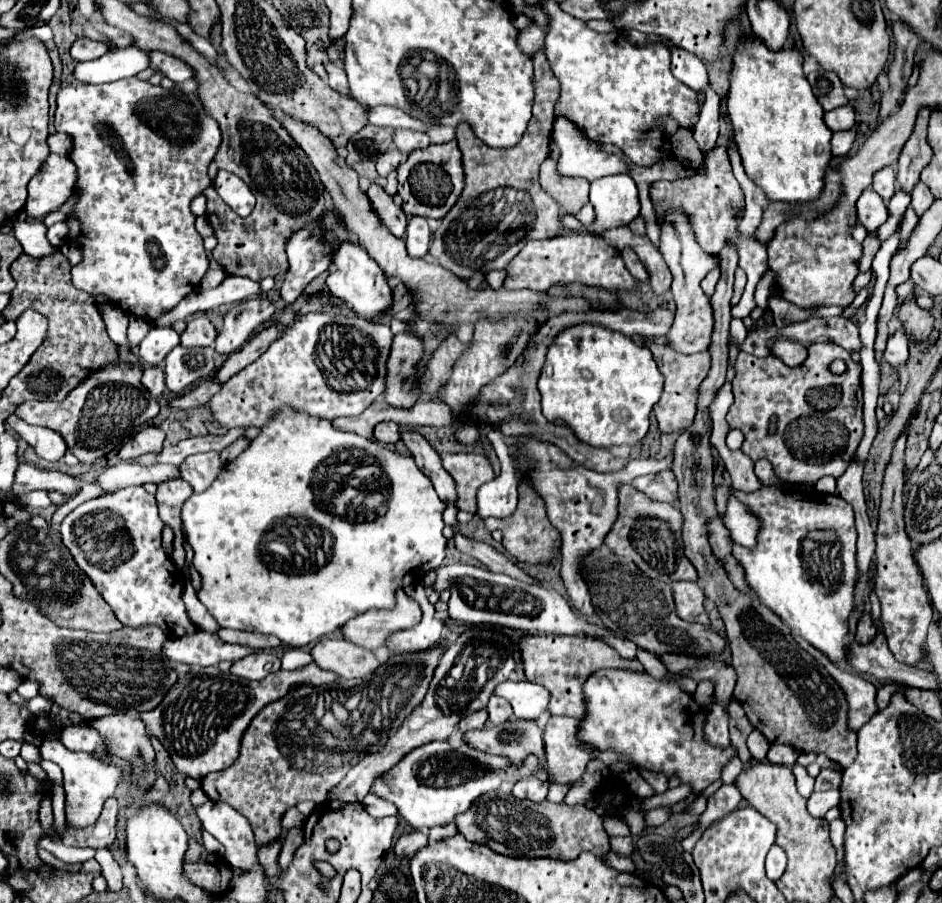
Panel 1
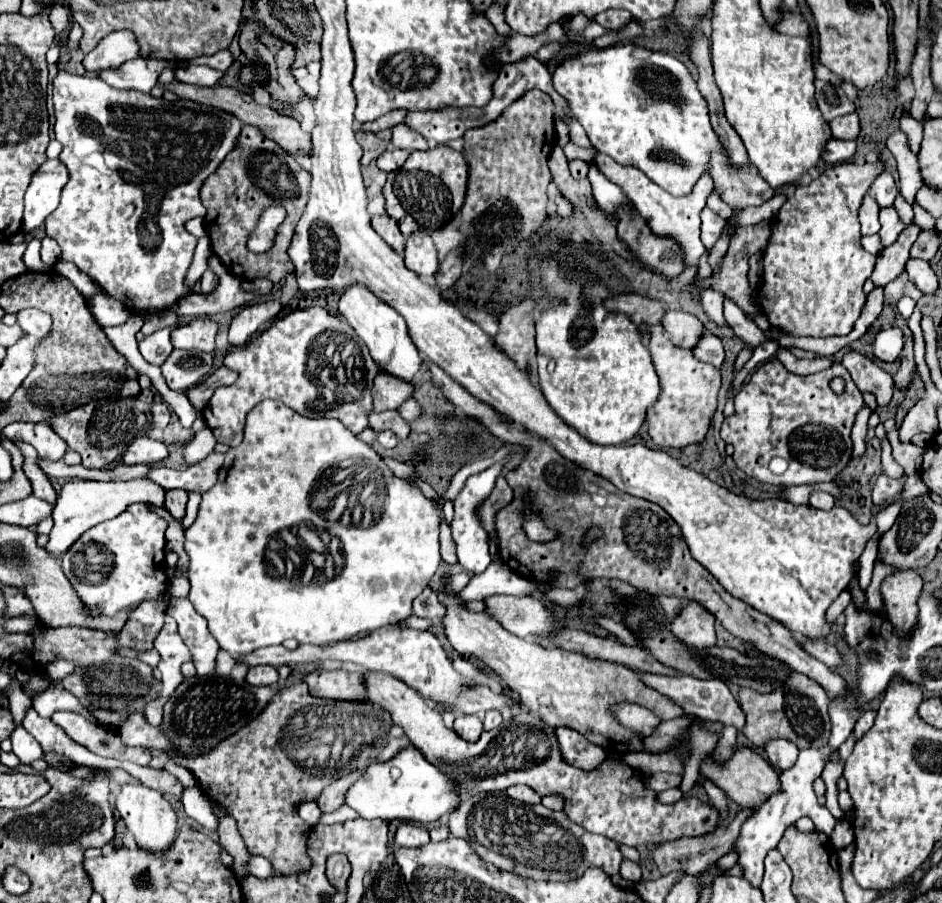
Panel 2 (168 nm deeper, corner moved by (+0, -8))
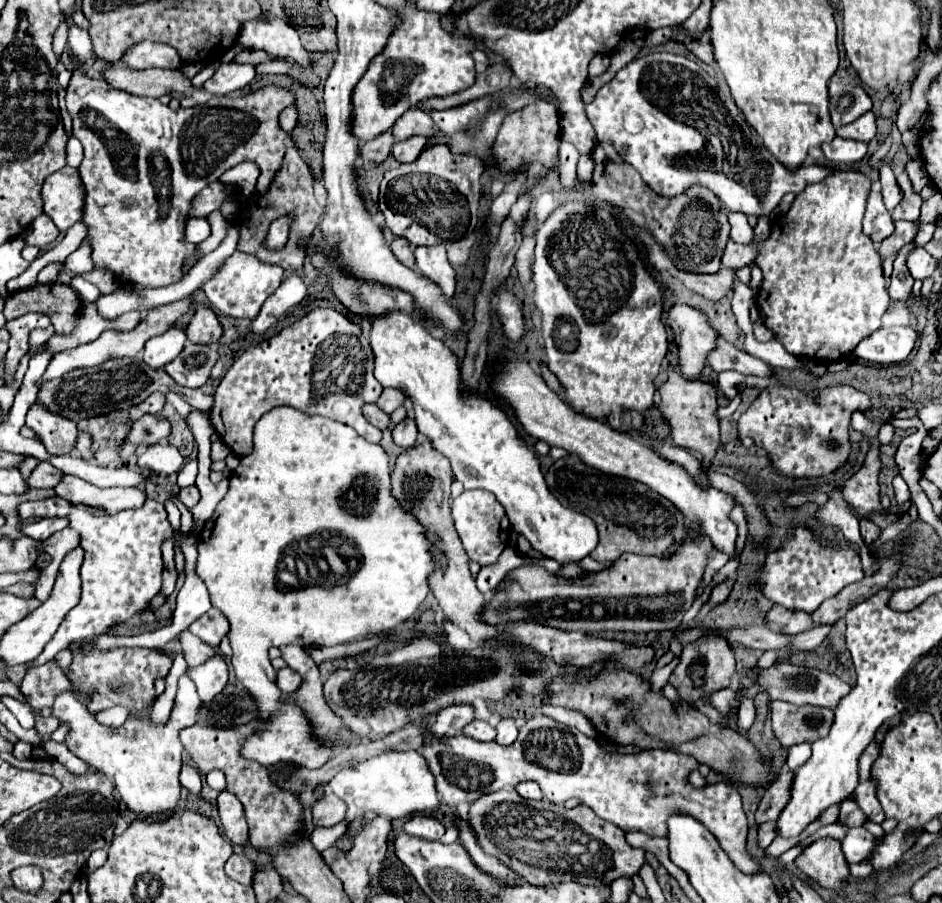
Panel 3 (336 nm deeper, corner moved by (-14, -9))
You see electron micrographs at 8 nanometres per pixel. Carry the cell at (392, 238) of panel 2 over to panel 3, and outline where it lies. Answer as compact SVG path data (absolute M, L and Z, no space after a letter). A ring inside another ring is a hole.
M394 238L392 240L392 252L396 254L396 258L400 258L400 262L404 262L406 266L414 268L414 252L412 252L412 244L404 238Z

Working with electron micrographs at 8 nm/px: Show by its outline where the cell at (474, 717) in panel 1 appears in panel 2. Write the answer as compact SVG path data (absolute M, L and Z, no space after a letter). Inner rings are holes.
M460 715L454 721L454 731L466 741L476 741L482 733L482 721L476 715Z

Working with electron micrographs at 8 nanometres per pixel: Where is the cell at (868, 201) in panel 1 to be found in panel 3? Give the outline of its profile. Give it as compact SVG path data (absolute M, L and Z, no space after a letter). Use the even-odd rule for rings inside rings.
M872 188L864 214L864 234L868 234L872 242L882 242L892 232L894 232L894 222L890 218L888 208L884 206L880 188Z

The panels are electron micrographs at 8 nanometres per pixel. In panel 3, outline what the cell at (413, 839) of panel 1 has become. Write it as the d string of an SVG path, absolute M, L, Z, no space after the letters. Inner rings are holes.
M414 816L404 824L404 832L424 840L440 840L444 836L444 826L432 816Z

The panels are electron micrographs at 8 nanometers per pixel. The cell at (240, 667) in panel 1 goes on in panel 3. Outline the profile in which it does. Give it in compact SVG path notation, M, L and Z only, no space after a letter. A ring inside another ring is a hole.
M284 668L284 670L278 670L278 672L276 672L276 684L278 684L278 688L288 696L288 694L296 692L296 688L300 686L300 676L298 676L294 670Z

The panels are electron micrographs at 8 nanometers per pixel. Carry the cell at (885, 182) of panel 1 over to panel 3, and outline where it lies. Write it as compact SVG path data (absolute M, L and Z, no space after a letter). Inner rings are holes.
M882 166L880 168L880 182L882 182L882 196L884 196L884 204L888 210L892 210L900 198L902 198L902 190L896 182L896 176L892 172L890 166Z

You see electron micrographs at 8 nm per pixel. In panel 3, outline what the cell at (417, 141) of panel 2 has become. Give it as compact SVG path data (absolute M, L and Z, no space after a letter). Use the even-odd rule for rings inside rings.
M412 108L406 114L402 114L400 120L394 124L394 136L398 140L408 140L412 136L426 136L432 138L432 118L428 114L422 114L422 110Z

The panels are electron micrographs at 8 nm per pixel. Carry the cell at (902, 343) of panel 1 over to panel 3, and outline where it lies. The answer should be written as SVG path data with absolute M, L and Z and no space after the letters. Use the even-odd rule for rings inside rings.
M910 326L880 328L856 346L854 356L878 364L904 362L916 344L916 338L918 334Z

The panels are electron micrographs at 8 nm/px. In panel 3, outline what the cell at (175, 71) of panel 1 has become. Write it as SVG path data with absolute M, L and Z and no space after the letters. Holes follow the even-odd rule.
M220 64L216 74L204 82L204 90L208 90L210 94L228 94L232 90L240 90L246 84L250 84L250 80L256 76L254 66L252 64Z

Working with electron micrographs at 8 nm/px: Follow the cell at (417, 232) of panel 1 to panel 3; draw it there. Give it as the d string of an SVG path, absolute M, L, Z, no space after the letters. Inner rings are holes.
M436 244L436 246L416 246L414 248L414 256L416 256L416 268L428 276L432 282L436 282L442 292L452 298L454 294L454 268L452 264L448 262L448 256L446 256L446 248L444 244Z

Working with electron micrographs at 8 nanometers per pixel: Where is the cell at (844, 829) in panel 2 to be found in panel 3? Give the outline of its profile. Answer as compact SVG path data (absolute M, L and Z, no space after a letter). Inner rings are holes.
M850 828L846 838L842 840L844 856L848 858L850 864L858 864L858 862L870 858L872 842L874 842L874 836L870 832L866 832L864 828Z

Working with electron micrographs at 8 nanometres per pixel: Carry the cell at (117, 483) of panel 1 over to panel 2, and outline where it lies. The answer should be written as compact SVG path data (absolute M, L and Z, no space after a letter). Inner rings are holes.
M130 479L130 481L110 481L110 483L96 483L96 481L68 481L62 491L58 493L58 501L54 507L54 527L50 531L50 541L46 551L52 557L62 557L78 537L88 531L90 527L114 519L118 513L124 513L132 503L152 503L156 507L164 507L164 489L150 479Z

